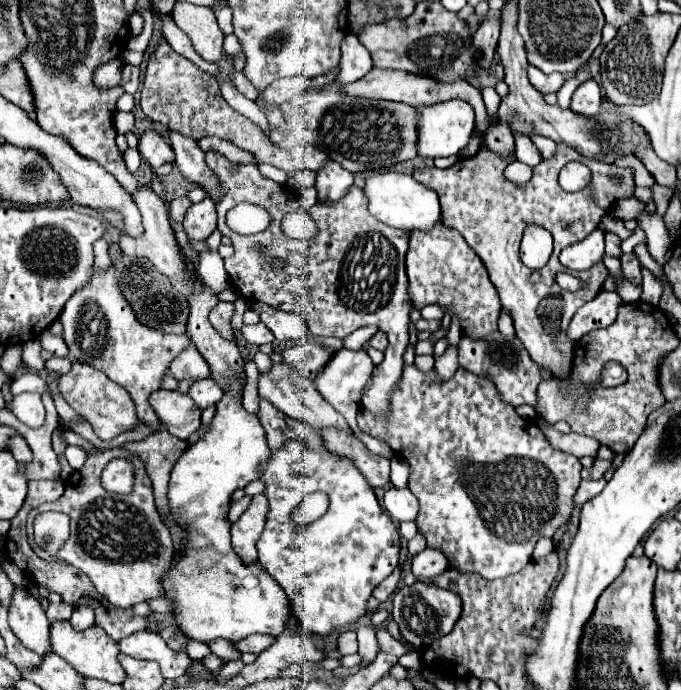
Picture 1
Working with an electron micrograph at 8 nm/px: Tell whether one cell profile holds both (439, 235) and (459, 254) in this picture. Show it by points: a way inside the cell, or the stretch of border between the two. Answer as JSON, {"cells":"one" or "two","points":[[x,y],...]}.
{"cells":"one","points":[[457,240]]}

